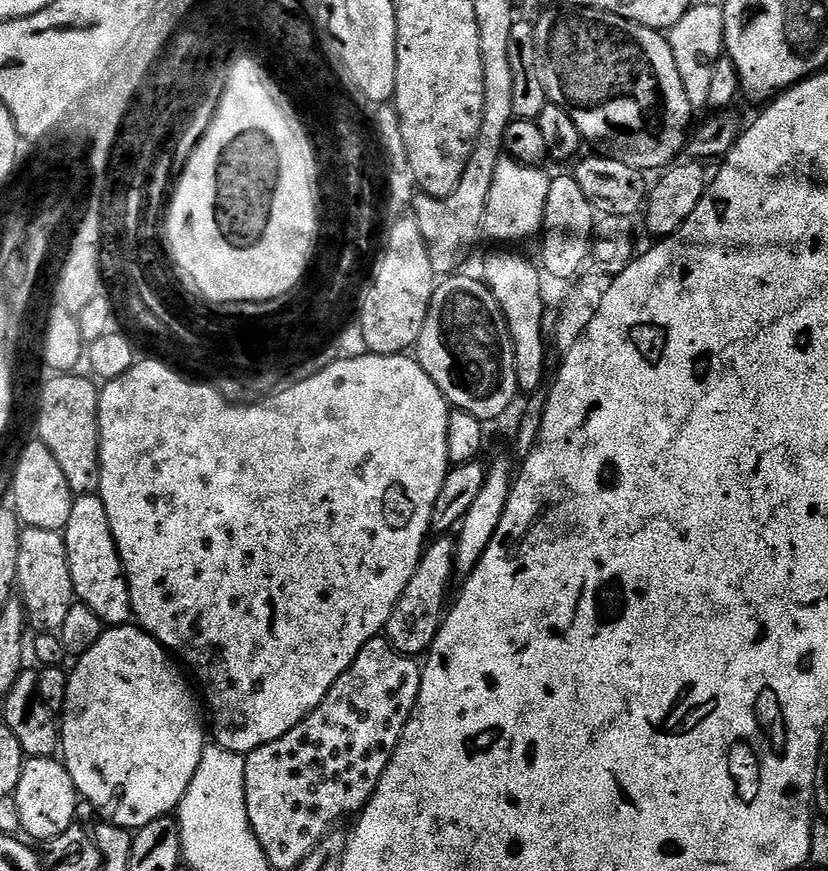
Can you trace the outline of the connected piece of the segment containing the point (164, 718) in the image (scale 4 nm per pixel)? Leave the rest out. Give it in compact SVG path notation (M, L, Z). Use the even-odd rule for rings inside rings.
M139 626L109 627L102 634L102 638L98 638L98 642L94 642L94 646L89 652L83 652L75 663L76 669L71 669L68 677L68 693L64 699L64 707L62 709L64 722L62 720L59 725L59 743L62 745L62 762L68 767L68 773L74 782L77 793L83 799L85 796L96 807L96 812L100 815L99 819L101 821L113 824L119 828L139 830L158 818L175 813L179 809L182 798L198 770L198 762L202 762L202 754L206 747L206 739L204 740L204 732L206 736L206 720L205 717L204 720L200 717L200 708L196 705L196 700L192 697L191 690L188 689L189 677L187 675L184 677L180 673L181 665L173 659L168 649Z

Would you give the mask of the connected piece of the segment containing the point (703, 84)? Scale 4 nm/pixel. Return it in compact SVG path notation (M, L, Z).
M693 3L691 8L678 18L678 22L667 33L668 45L674 54L678 74L682 74L682 86L686 86L686 98L693 109L708 108L710 85L714 82L716 63L725 55L724 47L724 9L719 3Z

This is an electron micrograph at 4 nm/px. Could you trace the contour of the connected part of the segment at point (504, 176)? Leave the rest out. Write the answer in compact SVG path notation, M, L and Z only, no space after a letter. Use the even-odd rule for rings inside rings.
M501 158L497 162L484 214L482 232L485 237L488 235L492 240L524 240L543 229L550 176L540 171L544 170L519 164L511 158Z

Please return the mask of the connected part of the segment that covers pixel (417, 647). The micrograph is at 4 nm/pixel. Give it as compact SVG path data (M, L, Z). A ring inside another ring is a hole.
M452 538L434 540L425 547L424 554L414 570L414 578L406 582L406 590L402 590L402 598L398 598L388 624L383 630L383 635L394 646L394 650L413 658L423 657L431 649L446 615L446 605L449 603L448 591L451 590L452 580L454 581L456 576L457 541Z

